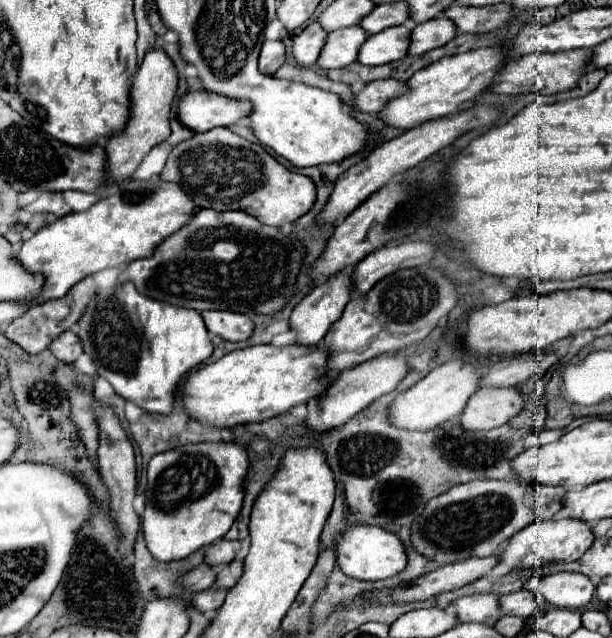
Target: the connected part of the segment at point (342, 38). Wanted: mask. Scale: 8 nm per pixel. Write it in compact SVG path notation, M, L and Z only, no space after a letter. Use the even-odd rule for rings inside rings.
M349 26L349 28L331 32L317 64L325 70L331 70L331 68L343 68L355 62L359 48L367 38L369 34L361 26Z

